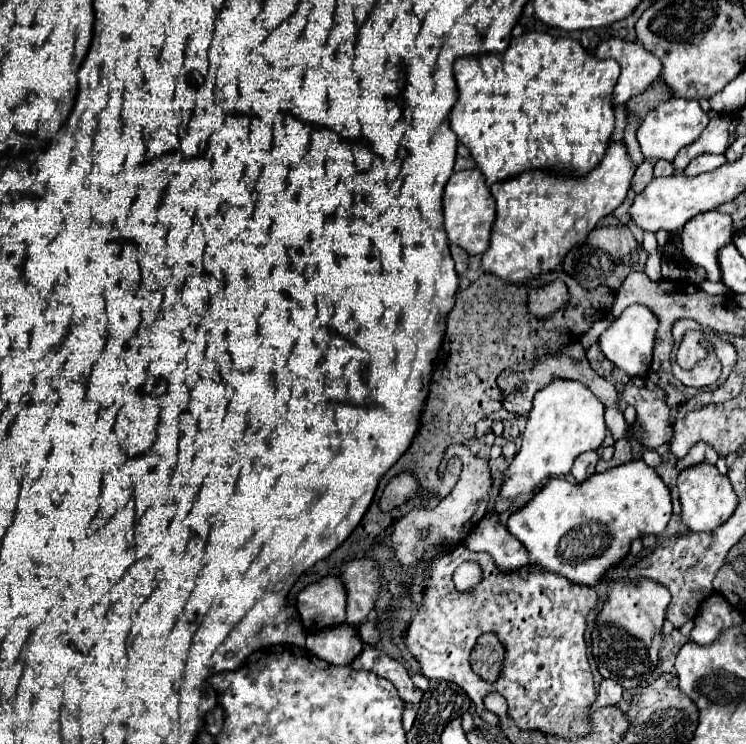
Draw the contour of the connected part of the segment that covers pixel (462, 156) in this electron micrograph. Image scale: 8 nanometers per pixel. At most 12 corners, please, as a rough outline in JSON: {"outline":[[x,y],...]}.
{"outline":[[460,144],[454,172],[476,168],[470,152]]}

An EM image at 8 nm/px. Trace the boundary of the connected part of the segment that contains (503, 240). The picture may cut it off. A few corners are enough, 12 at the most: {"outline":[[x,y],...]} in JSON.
{"outline":[[610,142],[584,178],[528,172],[490,190],[482,268],[530,282],[624,202]]}

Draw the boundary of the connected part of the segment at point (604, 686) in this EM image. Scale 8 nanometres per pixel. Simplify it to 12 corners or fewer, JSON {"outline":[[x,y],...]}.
{"outline":[[602,680],[592,710],[618,704],[624,688],[616,680]]}

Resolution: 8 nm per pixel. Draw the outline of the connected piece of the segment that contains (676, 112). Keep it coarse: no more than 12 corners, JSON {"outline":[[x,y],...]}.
{"outline":[[670,98],[642,120],[646,160],[674,160],[708,126],[696,100]]}

